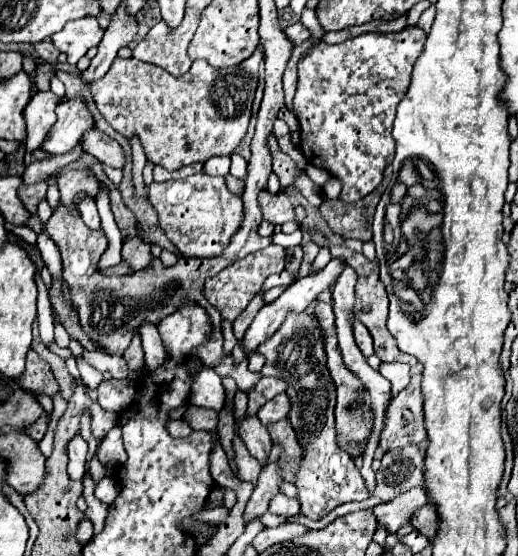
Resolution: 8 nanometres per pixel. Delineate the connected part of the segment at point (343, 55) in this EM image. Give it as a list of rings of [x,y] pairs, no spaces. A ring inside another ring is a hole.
[[[418,27],[390,35],[366,33],[340,45],[326,45],[324,41],[320,41],[310,55],[300,59],[298,89],[292,99],[292,113],[300,123],[300,151],[304,153],[310,165],[322,167],[330,175],[340,179],[342,183],[340,199],[352,203],[372,193],[380,185],[386,165],[392,163],[396,145],[392,137],[394,113],[410,87],[412,69],[422,53],[424,41],[426,35]]]

